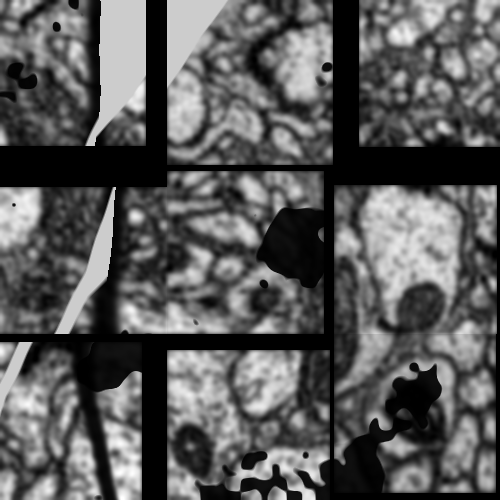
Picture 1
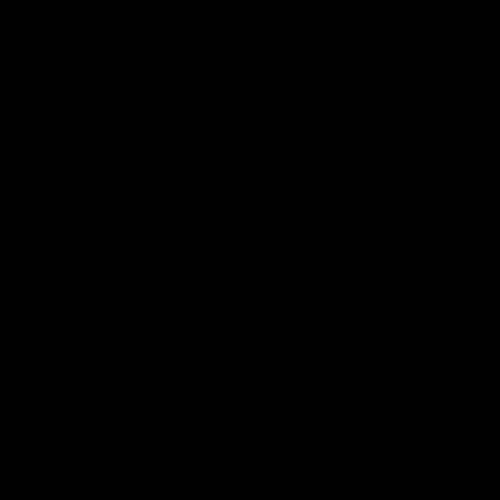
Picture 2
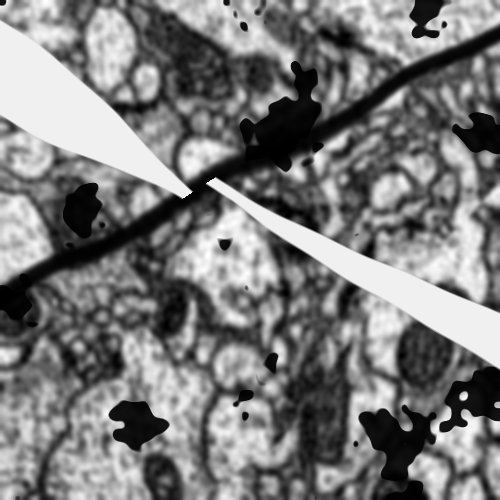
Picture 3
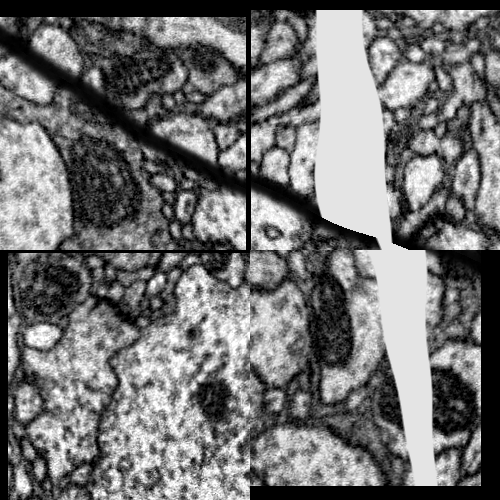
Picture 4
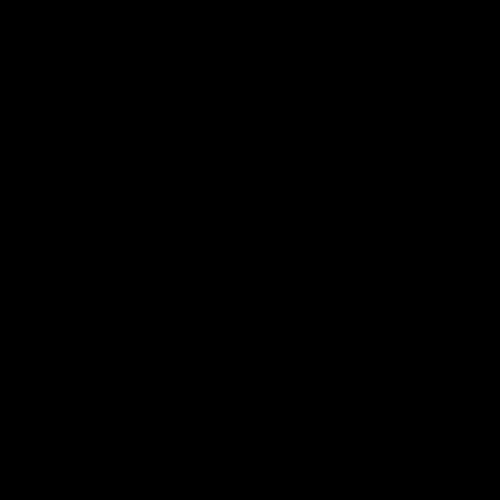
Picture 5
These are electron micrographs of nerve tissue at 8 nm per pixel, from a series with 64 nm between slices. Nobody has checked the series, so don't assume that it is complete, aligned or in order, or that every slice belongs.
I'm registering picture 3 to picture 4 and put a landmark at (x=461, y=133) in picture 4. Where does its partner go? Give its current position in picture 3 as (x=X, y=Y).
(x=434, y=158)

